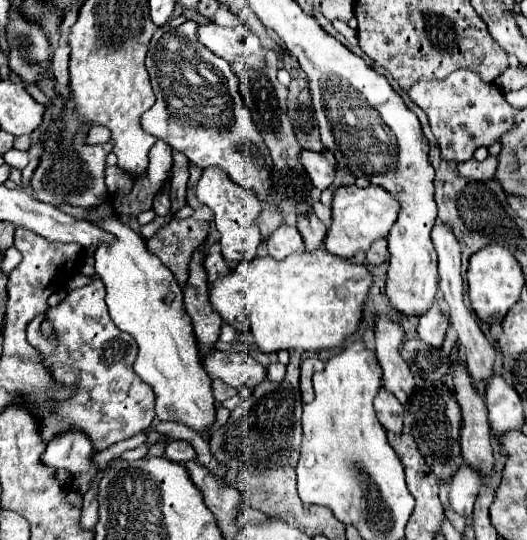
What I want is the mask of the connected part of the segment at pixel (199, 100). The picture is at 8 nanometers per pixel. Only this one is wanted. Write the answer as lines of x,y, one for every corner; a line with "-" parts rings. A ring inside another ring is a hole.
157,29
147,53
147,71
157,101
143,115
143,129
157,139
167,141
175,151
181,151
189,163
201,169
209,165
221,167
231,181
253,189
261,201
261,239
269,239
269,235
283,223
281,215
277,215
277,207
273,207
273,199
269,199
269,187
273,187
273,183
269,183
269,167
273,161
249,109
243,105
239,79
229,63
201,47
195,35
189,37
189,33
165,33
163,29
-
245,147
251,149
249,155
243,151

